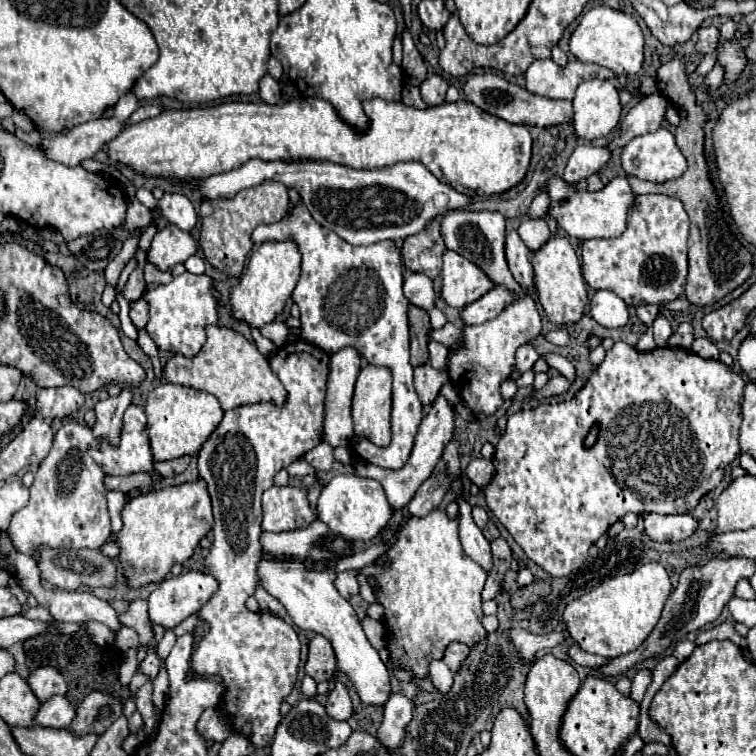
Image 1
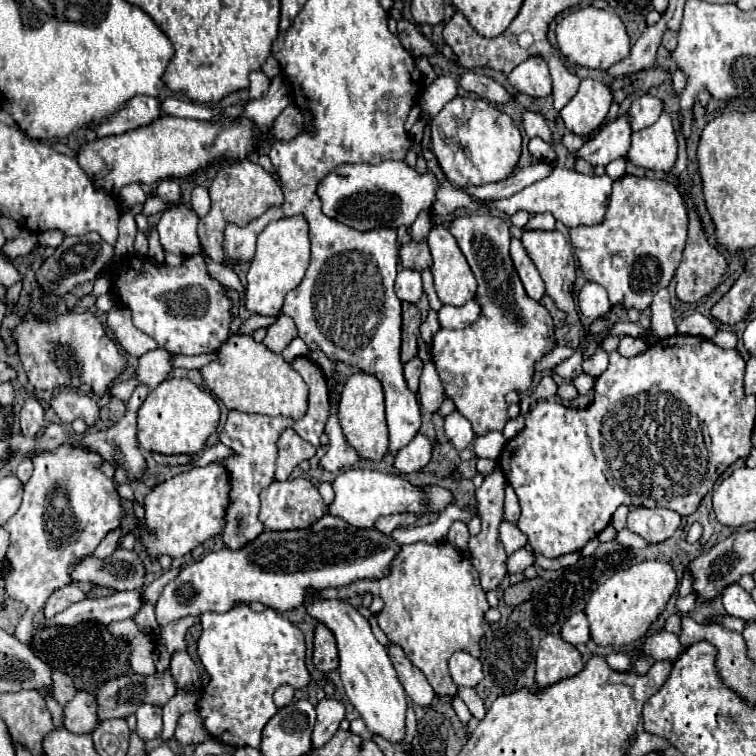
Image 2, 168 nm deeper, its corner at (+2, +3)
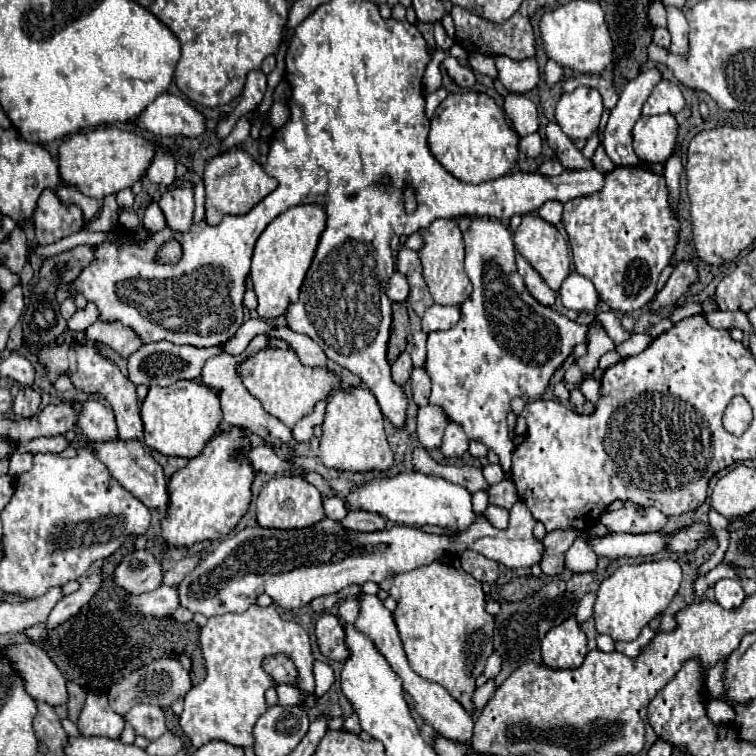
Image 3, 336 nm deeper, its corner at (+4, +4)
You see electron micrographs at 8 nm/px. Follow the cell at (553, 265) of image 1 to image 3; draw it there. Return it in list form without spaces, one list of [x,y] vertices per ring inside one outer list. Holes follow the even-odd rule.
[[[526,214],[522,218],[522,224],[514,232],[514,246],[534,266],[534,270],[544,278],[544,282],[552,290],[558,290],[560,284],[562,284],[562,280],[570,274],[570,256],[568,256],[568,244],[566,244],[566,240],[556,230],[556,226],[548,224],[538,214]]]

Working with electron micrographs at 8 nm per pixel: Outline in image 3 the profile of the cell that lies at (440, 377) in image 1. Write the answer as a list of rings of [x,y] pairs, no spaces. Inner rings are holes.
[[[402,352],[398,356],[398,360],[392,364],[392,380],[402,386],[408,378],[410,378],[410,372],[412,372],[412,360],[410,360],[410,354],[408,352]]]

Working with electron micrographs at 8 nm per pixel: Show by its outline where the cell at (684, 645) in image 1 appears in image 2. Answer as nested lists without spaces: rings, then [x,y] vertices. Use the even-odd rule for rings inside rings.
[[[662,629],[646,637],[646,641],[642,643],[642,651],[646,655],[652,655],[656,661],[676,661],[684,649],[678,635]]]

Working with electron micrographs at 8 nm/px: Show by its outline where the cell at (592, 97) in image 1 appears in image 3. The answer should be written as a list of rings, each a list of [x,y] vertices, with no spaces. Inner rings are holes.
[[[580,86],[574,92],[564,92],[556,104],[556,122],[570,140],[590,138],[602,116],[602,96],[594,88]]]

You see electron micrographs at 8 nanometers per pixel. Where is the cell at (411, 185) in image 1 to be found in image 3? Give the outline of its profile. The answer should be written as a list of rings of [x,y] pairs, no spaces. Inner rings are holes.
[[[546,160],[540,166],[540,174],[546,174],[546,176],[558,176],[564,170],[566,170],[566,166],[562,166],[562,162],[558,162],[558,160]]]

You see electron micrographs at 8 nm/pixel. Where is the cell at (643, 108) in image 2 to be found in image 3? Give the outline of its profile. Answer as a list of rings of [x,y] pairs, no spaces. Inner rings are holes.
[[[662,80],[656,84],[652,94],[648,96],[642,114],[644,116],[654,116],[654,114],[678,114],[684,108],[684,96],[676,84],[670,80]]]

